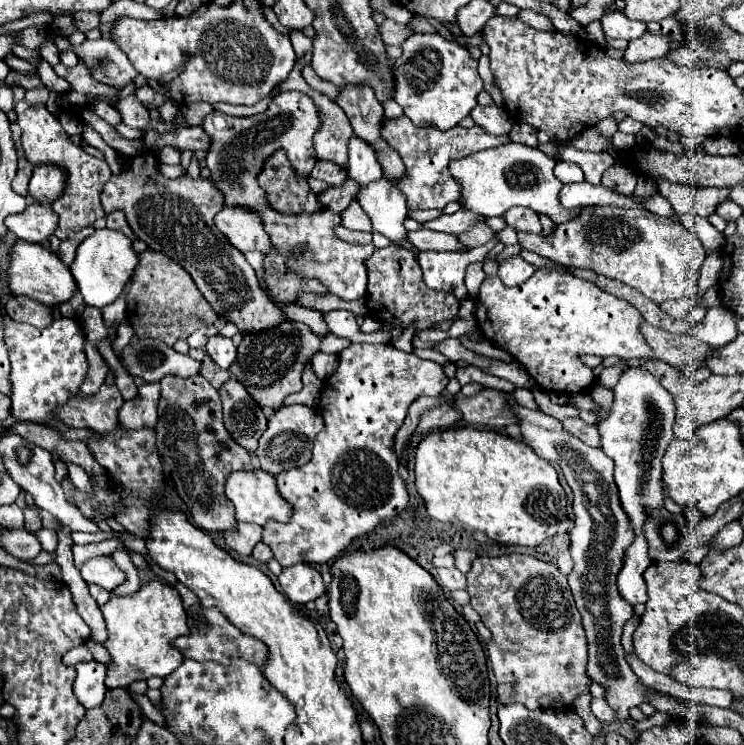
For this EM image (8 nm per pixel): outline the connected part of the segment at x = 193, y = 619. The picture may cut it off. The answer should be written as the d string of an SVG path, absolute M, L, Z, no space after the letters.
M201 606L197 610L187 610L187 626L189 626L189 634L179 636L171 642L185 658L191 658L197 662L217 660L225 666L229 666L233 658L243 658L247 662L253 662L263 672L263 666L269 660L267 646L261 640L257 640L253 636L245 636L241 630L233 628L233 624L229 624L225 620L225 616L221 616L221 612L217 612L217 608L203 608Z

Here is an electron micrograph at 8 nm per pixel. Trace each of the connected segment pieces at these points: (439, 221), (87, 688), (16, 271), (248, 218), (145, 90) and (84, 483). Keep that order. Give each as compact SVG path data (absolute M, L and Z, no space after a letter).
M457 210L455 214L447 216L441 214L435 220L429 220L423 224L423 228L435 230L435 232L445 232L445 234L461 234L465 232L465 228L469 228L469 224L475 224L477 220L485 220L483 216L473 216L473 212L465 212L465 210Z
M81 662L75 668L77 676L73 682L73 692L85 710L97 708L105 700L105 664L101 662Z
M19 240L13 246L11 266L7 272L9 272L9 288L13 294L33 296L35 300L41 300L43 304L49 304L49 306L59 306L59 304L71 300L73 294L77 292L77 284L75 284L69 268L59 260L57 254L53 254L51 250L45 250L39 244L29 244L29 242Z
M225 206L215 216L215 226L241 252L249 252L249 250L267 252L271 248L271 240L263 230L261 216L257 212L251 212L249 208Z
M143 84L141 88L137 88L137 90L135 90L135 96L137 96L143 104L155 104L155 106L159 106L161 102L165 102L165 100L167 100L163 94L153 92L147 84Z
M66 462L68 468L68 476L73 485L81 492L91 493L93 486L90 477L80 466Z

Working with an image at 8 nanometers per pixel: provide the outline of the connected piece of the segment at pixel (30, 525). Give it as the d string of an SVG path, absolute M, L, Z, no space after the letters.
M33 506L33 508L25 508L25 530L29 530L31 534L39 532L43 526L41 526L41 518L39 518L39 508Z

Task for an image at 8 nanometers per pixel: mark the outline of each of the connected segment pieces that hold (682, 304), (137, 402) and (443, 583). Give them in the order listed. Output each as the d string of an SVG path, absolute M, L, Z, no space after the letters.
M681 298L681 300L665 300L661 304L661 310L673 318L685 318L693 306L695 306L693 298Z
M143 384L139 388L137 398L129 400L121 408L119 424L129 430L139 430L139 428L155 428L159 416L157 416L157 402L159 402L159 392L161 384Z
M439 568L439 586L445 592L453 592L453 590L465 590L467 588L467 578L463 572L459 572L457 568Z

